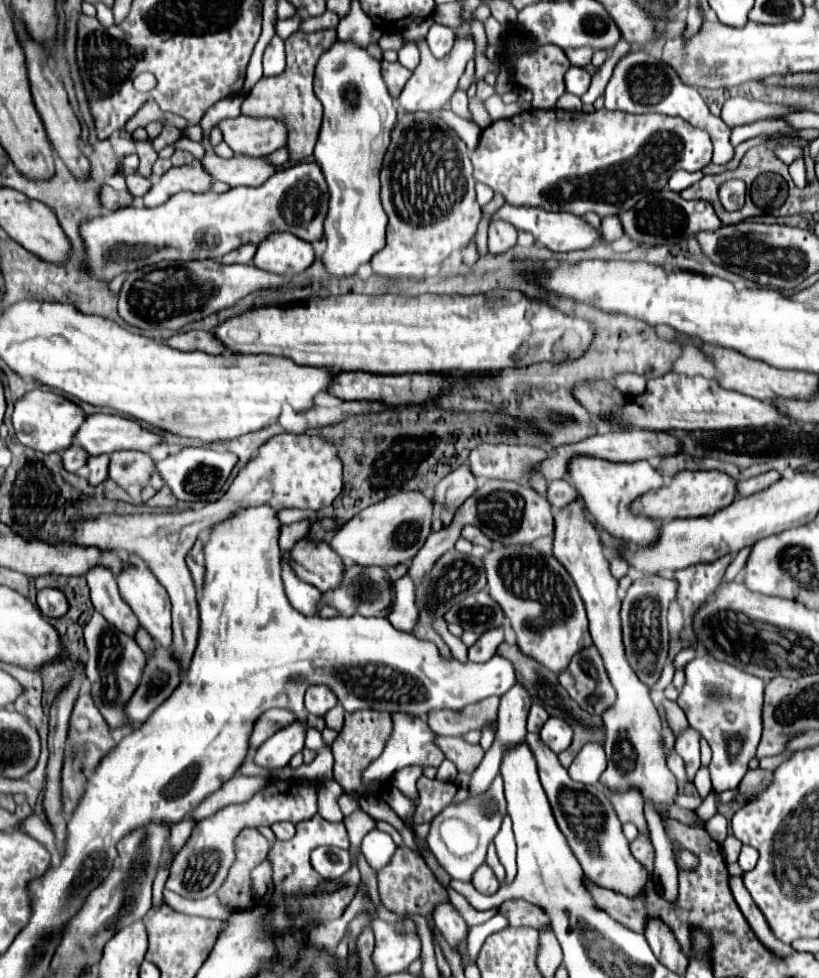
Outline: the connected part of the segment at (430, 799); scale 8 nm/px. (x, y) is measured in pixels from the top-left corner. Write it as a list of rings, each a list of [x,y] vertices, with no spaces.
[[[420,776],[418,794],[420,794],[420,804],[416,808],[414,822],[422,824],[422,822],[430,822],[452,802],[456,794],[456,786],[452,782],[438,782],[438,780],[428,780],[426,776]]]

